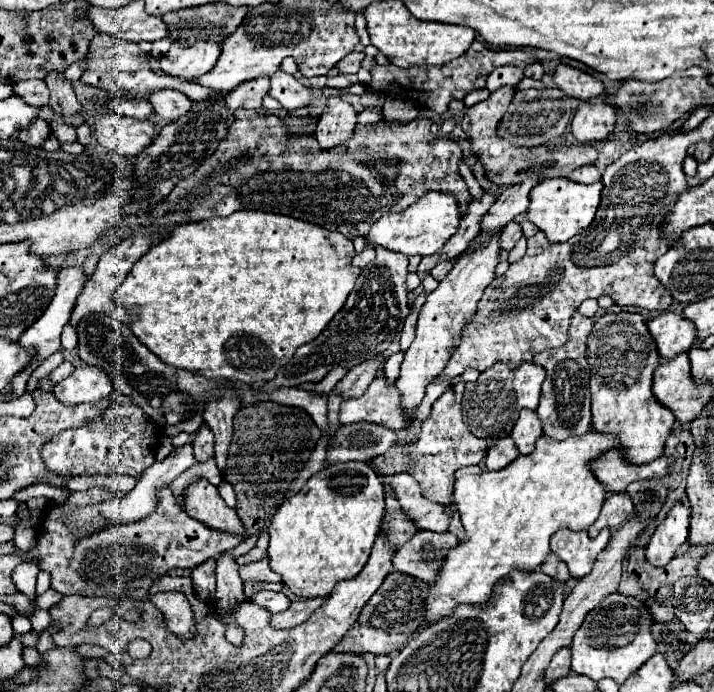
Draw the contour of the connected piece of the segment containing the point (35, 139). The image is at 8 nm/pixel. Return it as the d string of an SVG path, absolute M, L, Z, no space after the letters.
M36 120L32 122L32 126L28 130L24 130L22 134L18 134L18 140L28 144L28 146L34 146L34 148L40 148L42 142L50 136L50 126L46 126L44 120Z

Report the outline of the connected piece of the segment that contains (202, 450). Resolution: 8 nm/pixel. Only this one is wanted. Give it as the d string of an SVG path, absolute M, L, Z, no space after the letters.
M202 424L194 434L194 458L198 462L204 462L214 456L214 432L210 426Z

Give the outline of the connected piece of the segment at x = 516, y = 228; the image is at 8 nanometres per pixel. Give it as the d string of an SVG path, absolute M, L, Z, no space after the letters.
M514 220L514 222L508 222L508 226L502 230L502 236L500 236L500 246L504 250L512 250L514 244L522 238L522 228L520 224Z

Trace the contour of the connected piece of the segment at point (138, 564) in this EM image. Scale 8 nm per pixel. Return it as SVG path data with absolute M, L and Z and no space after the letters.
M168 486L162 488L158 496L158 508L150 514L150 518L134 524L112 524L108 530L82 538L78 544L74 542L70 530L54 518L54 514L50 514L50 518L40 524L40 536L32 554L40 560L40 568L50 572L52 588L64 596L146 598L146 592L156 576L162 576L172 568L192 570L242 542L242 538L234 538L234 534L218 534L218 530L210 530L210 526L202 526L202 522L190 518Z

